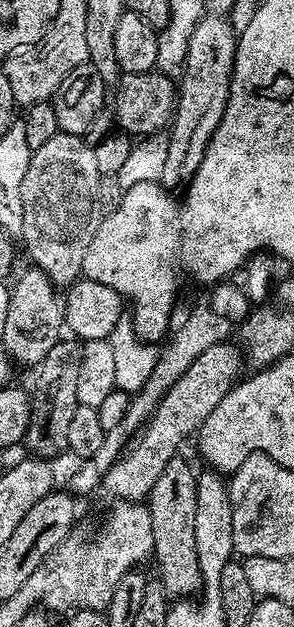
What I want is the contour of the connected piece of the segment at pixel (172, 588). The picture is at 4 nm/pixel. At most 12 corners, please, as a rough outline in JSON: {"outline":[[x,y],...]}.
{"outline":[[166,462],[146,501],[154,565],[172,598],[202,588],[196,478]]}

